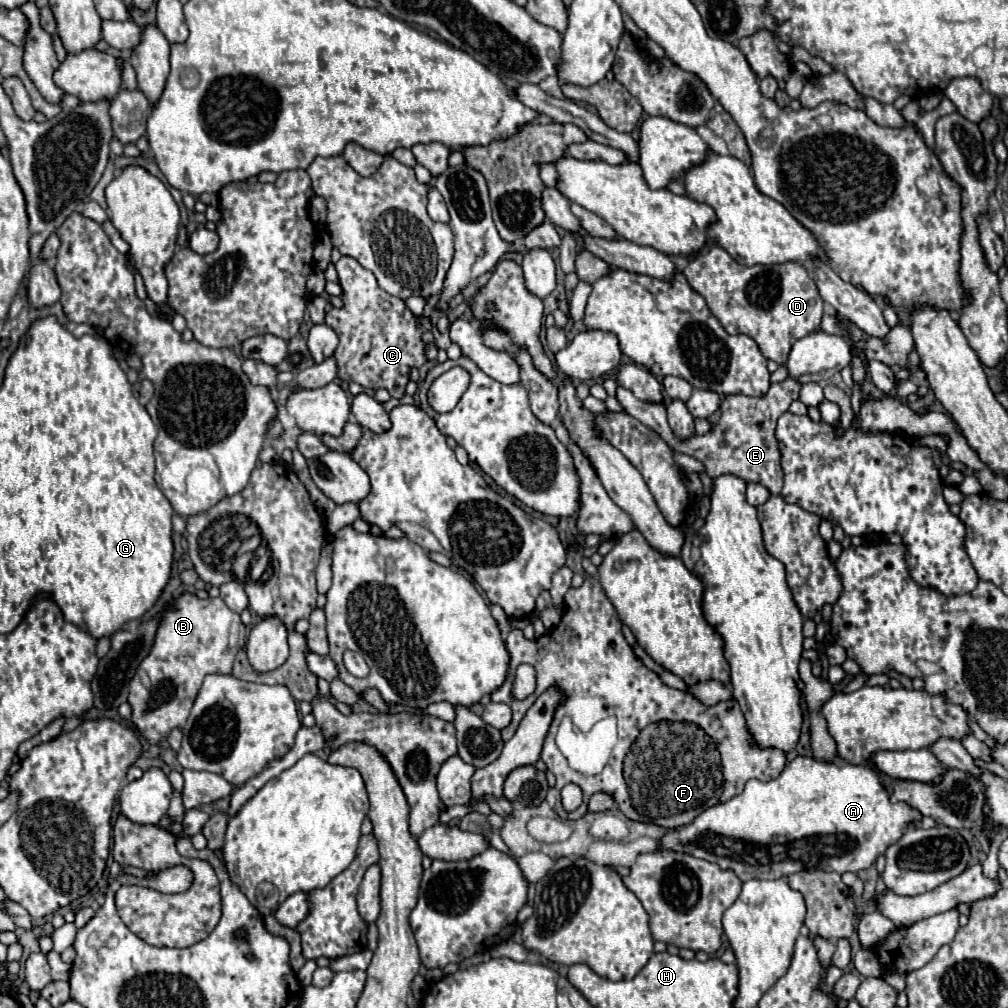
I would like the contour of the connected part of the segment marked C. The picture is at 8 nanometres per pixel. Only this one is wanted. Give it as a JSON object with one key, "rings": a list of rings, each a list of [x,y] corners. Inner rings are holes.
{"rings":[[[342,256],[336,262],[338,284],[342,286],[342,308],[332,308],[326,314],[326,324],[338,334],[340,344],[334,352],[338,378],[356,382],[364,388],[386,388],[392,398],[402,398],[410,382],[410,370],[426,364],[426,344],[422,334],[432,330],[432,322],[424,316],[414,316],[402,298],[384,292],[374,274],[360,266],[354,258]]]}

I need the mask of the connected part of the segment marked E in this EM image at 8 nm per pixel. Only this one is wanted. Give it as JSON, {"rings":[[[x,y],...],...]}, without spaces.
{"rings":[[[786,378],[780,384],[772,384],[768,394],[762,398],[752,396],[726,396],[720,406],[720,420],[708,434],[692,436],[690,440],[678,440],[668,422],[666,422],[666,408],[662,402],[646,402],[636,398],[630,390],[618,386],[616,398],[624,406],[626,414],[640,420],[648,428],[652,428],[656,434],[662,436],[674,450],[684,452],[696,460],[700,460],[708,472],[710,478],[716,478],[720,474],[734,474],[740,476],[744,482],[760,482],[764,484],[770,494],[780,494],[782,490],[782,466],[780,466],[780,444],[776,438],[776,422],[778,418],[788,412],[790,404],[798,400],[802,384],[794,378]]]}

